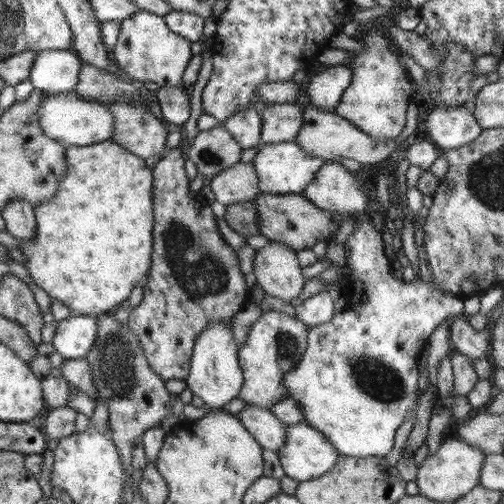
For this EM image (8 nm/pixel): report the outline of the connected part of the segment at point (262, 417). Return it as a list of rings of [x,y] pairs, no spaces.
[[[246,406],[238,415],[238,420],[256,439],[256,442],[266,450],[278,454],[286,446],[286,428],[288,425],[280,422],[276,415],[268,408]]]

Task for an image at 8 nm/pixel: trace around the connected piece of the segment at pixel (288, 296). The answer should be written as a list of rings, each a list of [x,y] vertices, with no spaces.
[[[270,241],[256,251],[254,273],[263,292],[286,303],[298,298],[304,289],[295,250],[280,242]]]

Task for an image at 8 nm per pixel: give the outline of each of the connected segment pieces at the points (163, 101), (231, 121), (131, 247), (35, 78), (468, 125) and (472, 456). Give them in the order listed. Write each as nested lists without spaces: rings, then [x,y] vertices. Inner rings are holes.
[[[183,86],[161,87],[157,92],[162,116],[168,122],[184,125],[190,118],[190,96]]]
[[[258,107],[244,108],[234,113],[220,126],[226,127],[242,150],[256,147],[261,143],[262,117]]]
[[[108,139],[102,140],[98,144],[89,144],[84,146],[68,145],[66,147],[66,176],[62,176],[62,182],[58,184],[56,196],[52,200],[44,200],[42,204],[34,206],[34,215],[36,215],[36,232],[34,232],[34,240],[30,242],[18,244],[18,248],[28,259],[25,267],[28,269],[33,280],[40,288],[44,289],[52,300],[62,302],[72,314],[78,315],[98,315],[102,313],[110,313],[118,310],[125,302],[132,291],[142,280],[146,282],[150,268],[152,265],[152,230],[154,230],[154,201],[152,200],[152,182],[153,170],[146,164],[146,159],[141,156],[134,155],[130,151],[126,151],[120,143]]]
[[[74,50],[38,51],[28,78],[38,89],[49,93],[74,91],[83,61]]]
[[[438,104],[436,108],[430,110],[427,119],[424,122],[426,131],[430,134],[432,142],[442,149],[454,149],[464,144],[474,142],[482,134],[482,126],[476,121],[476,115],[472,113],[470,105],[456,105],[449,107],[448,105]]]
[[[460,438],[444,439],[440,448],[434,454],[429,454],[422,464],[417,466],[418,474],[416,474],[415,482],[420,494],[441,503],[453,502],[462,498],[472,488],[481,485],[480,474],[484,468],[486,455],[482,449],[478,449]]]

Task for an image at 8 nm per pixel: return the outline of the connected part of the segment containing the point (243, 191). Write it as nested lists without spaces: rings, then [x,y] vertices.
[[[239,162],[218,172],[216,176],[210,178],[210,188],[214,192],[216,200],[220,204],[230,206],[242,201],[254,201],[254,198],[260,194],[258,189],[258,173],[254,170],[254,163]]]

